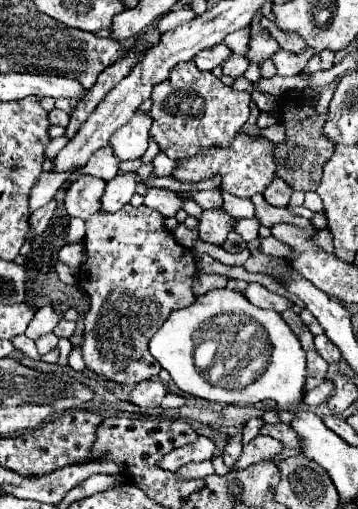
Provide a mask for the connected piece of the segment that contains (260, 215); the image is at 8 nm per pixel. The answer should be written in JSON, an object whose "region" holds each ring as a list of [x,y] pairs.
{"region":[[[260,193],[252,197],[252,203],[254,203],[254,207],[256,207],[256,215],[254,215],[254,217],[256,217],[258,223],[264,225],[264,227],[272,227],[272,225],[276,225],[276,223],[280,223],[280,221],[298,223],[298,225],[302,225],[302,227],[312,227],[310,221],[296,217],[290,209],[276,209],[276,207],[270,207],[268,203],[264,203],[264,197],[262,197]]]}

